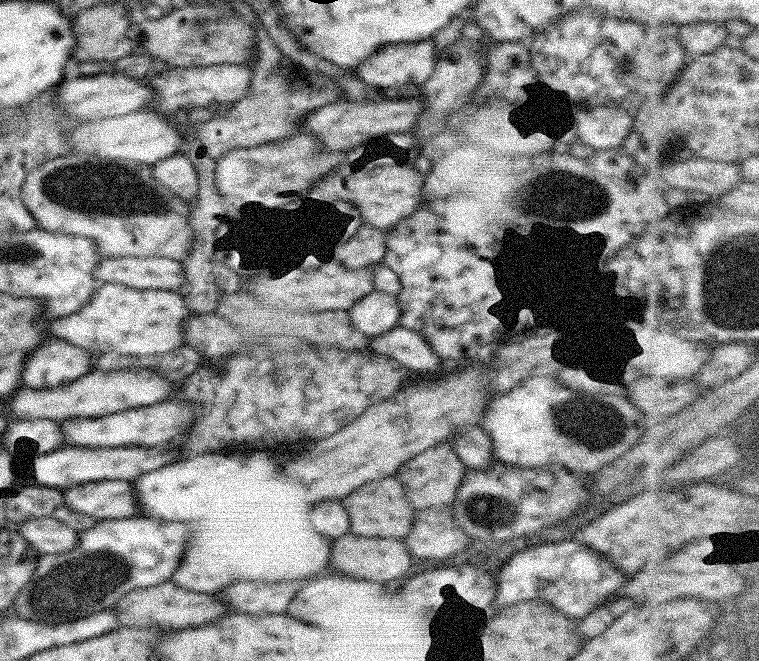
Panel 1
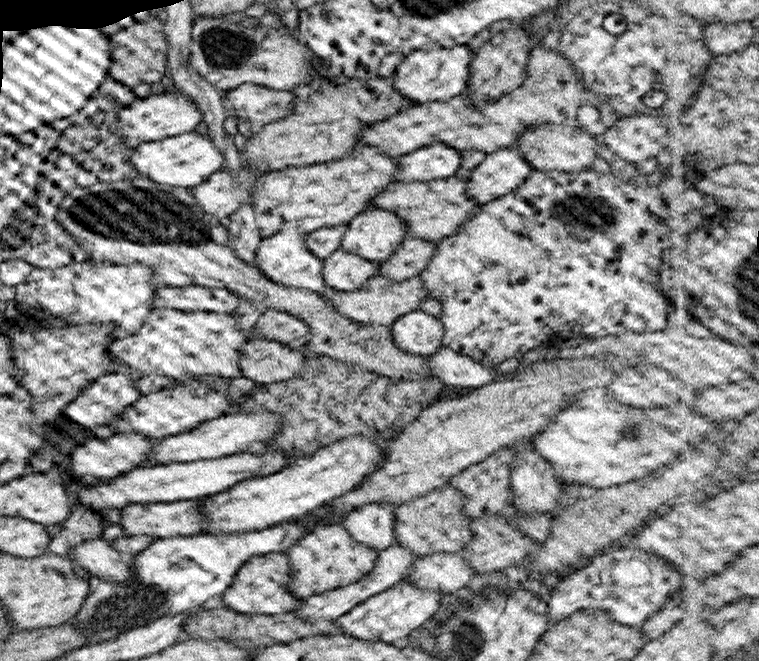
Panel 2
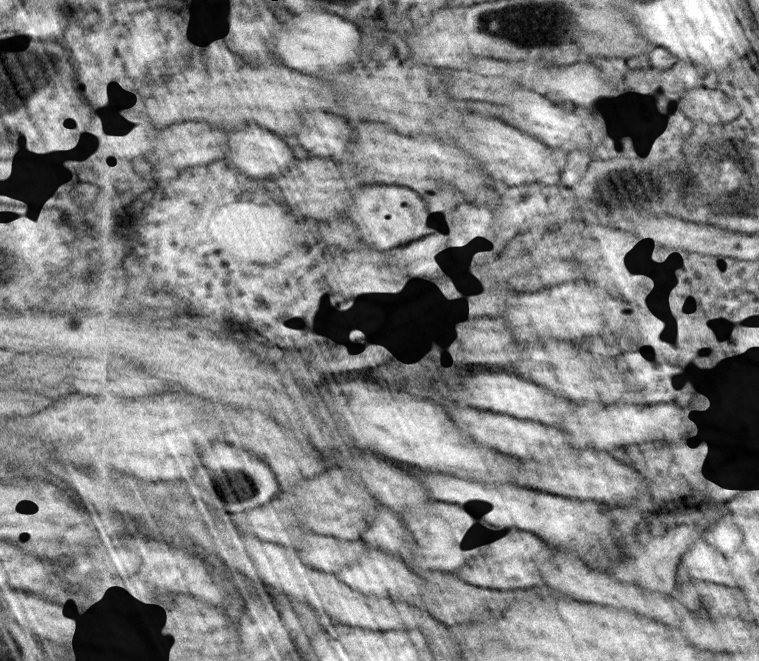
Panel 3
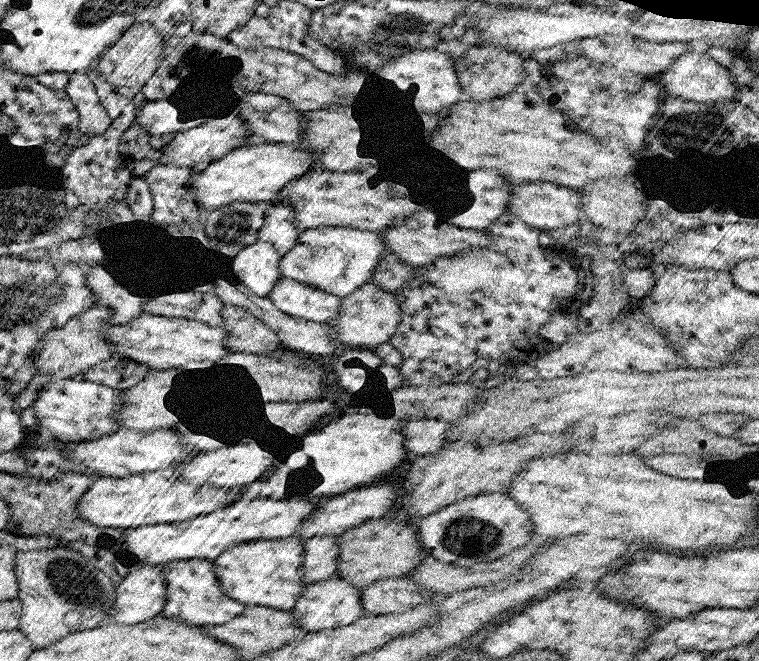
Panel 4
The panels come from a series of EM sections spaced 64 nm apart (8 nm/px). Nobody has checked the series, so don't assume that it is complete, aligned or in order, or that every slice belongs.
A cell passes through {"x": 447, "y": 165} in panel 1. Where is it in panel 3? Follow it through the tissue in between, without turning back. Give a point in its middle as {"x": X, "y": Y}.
{"x": 261, "y": 153}

